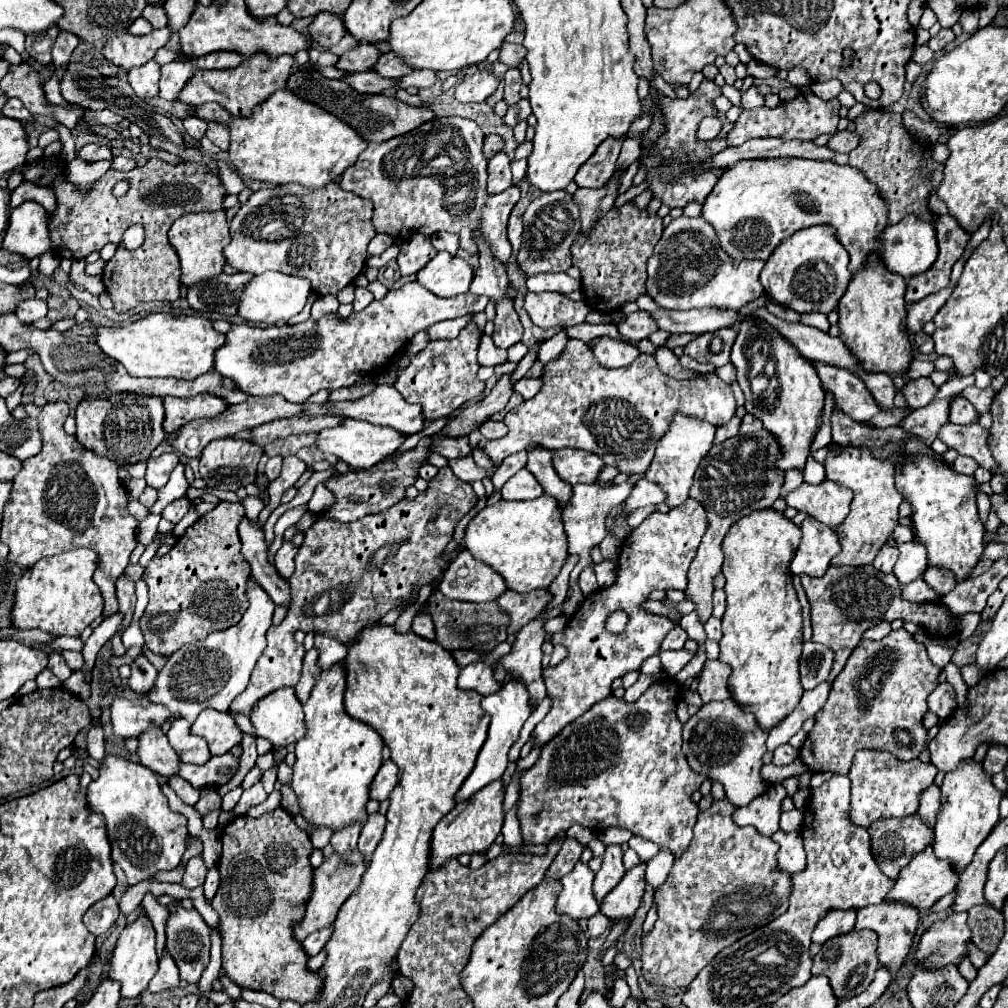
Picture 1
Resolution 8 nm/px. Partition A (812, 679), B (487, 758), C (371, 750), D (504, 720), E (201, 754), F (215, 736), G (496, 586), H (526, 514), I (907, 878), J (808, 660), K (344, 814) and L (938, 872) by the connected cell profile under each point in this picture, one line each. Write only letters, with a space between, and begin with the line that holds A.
A J
B D
C K
E
F
G
H
I L

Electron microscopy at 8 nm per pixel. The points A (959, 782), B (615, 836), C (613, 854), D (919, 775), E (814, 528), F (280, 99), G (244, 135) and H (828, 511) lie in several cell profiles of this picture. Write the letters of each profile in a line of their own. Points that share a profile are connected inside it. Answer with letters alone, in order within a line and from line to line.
A
B
C
D
E
F G
H

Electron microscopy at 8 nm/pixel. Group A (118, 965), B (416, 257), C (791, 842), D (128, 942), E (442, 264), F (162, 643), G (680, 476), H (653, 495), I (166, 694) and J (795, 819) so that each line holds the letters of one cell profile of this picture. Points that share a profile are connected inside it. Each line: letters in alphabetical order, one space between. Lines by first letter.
A D
B
C
E
F
G
H
I
J

